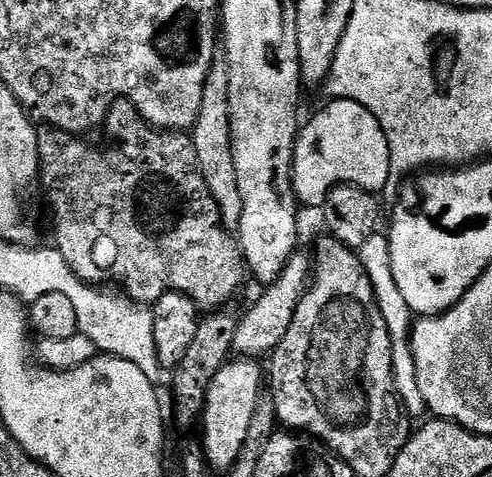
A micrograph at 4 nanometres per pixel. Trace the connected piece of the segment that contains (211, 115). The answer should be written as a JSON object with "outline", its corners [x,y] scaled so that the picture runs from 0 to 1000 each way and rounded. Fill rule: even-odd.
{"outline":[[[437,128],[427,145],[427,157],[415,176],[415,210],[407,210],[407,243],[398,243],[390,287],[407,361],[423,386],[423,403],[431,403],[431,419],[439,419],[443,447],[451,453],[451,472],[470,486],[482,484],[492,451],[492,421],[488,394],[480,386],[480,344],[472,327],[467,155],[459,147],[457,128]]]}

